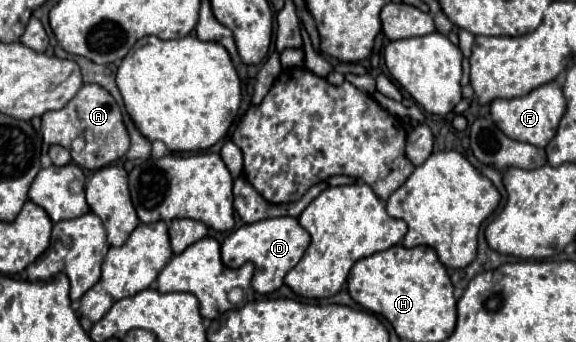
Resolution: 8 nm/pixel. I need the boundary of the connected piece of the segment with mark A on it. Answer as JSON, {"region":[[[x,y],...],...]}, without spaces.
{"region":[[[83,85],[79,89],[79,93],[63,109],[47,111],[41,117],[41,133],[45,144],[61,145],[69,151],[71,151],[71,143],[75,141],[75,137],[81,135],[85,139],[85,147],[81,153],[71,151],[71,157],[79,167],[91,169],[91,171],[97,171],[105,165],[119,161],[129,149],[129,135],[127,135],[127,129],[123,125],[119,105],[99,85]]]}

